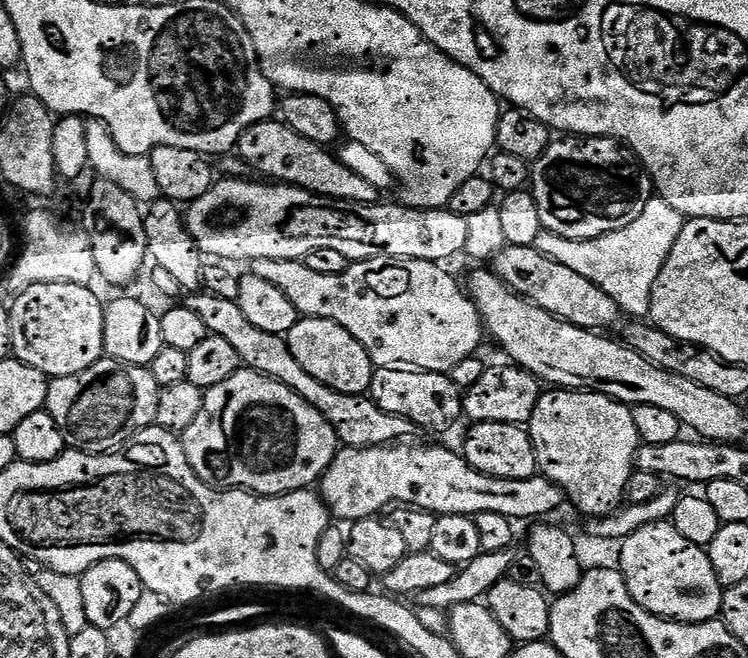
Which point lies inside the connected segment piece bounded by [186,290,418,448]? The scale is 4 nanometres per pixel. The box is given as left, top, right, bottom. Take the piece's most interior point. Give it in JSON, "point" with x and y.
{"point":[357,421]}

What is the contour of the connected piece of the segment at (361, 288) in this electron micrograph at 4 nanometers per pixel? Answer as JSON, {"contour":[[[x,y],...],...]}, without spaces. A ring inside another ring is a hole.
{"contour":[[[379,256],[349,263],[342,274],[317,274],[304,265],[303,260],[254,260],[251,275],[278,286],[290,302],[294,302],[301,317],[329,320],[346,330],[368,351],[376,368],[406,367],[421,372],[451,373],[458,362],[477,355],[480,343],[486,340],[480,312],[467,291],[447,272],[443,263],[434,260],[407,260],[393,256]]]}

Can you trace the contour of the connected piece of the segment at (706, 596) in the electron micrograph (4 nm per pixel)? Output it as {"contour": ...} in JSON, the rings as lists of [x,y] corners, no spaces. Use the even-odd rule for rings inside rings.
{"contour":[[[661,522],[642,526],[642,530],[627,536],[619,548],[618,567],[638,606],[642,606],[655,616],[663,616],[665,620],[679,620],[681,624],[705,624],[707,620],[717,619],[721,615],[725,589],[721,588],[718,582],[718,574],[714,574],[714,566],[707,551],[694,546],[694,542],[686,542],[686,538],[682,538],[678,530],[674,530],[672,523]]]}

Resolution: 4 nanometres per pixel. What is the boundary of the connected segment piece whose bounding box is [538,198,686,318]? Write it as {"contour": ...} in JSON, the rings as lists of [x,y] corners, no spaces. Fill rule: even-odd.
{"contour":[[[654,198],[646,202],[642,215],[622,230],[593,240],[567,240],[545,230],[540,233],[538,247],[542,254],[554,258],[554,262],[562,262],[562,266],[582,274],[582,278],[590,278],[594,286],[618,302],[621,313],[628,315],[629,312],[632,318],[644,318],[650,313],[654,282],[658,282],[658,274],[670,250],[674,250],[674,242],[678,242],[678,234],[682,234],[685,223],[685,216],[674,210],[670,202]]]}

